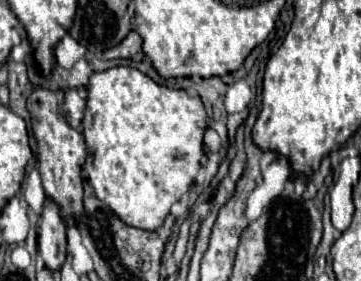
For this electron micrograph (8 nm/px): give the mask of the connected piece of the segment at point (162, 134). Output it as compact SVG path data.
M131 66L95 72L89 78L87 92L87 108L81 124L89 150L87 162L91 166L83 166L83 172L95 196L127 226L141 230L161 228L171 204L187 194L202 166L207 112L201 98L157 84Z

